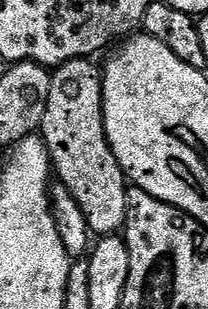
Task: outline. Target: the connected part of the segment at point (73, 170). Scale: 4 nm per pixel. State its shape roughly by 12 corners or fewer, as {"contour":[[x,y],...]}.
{"contour":[[91,58],[51,72],[41,137],[92,233],[126,225]]}

